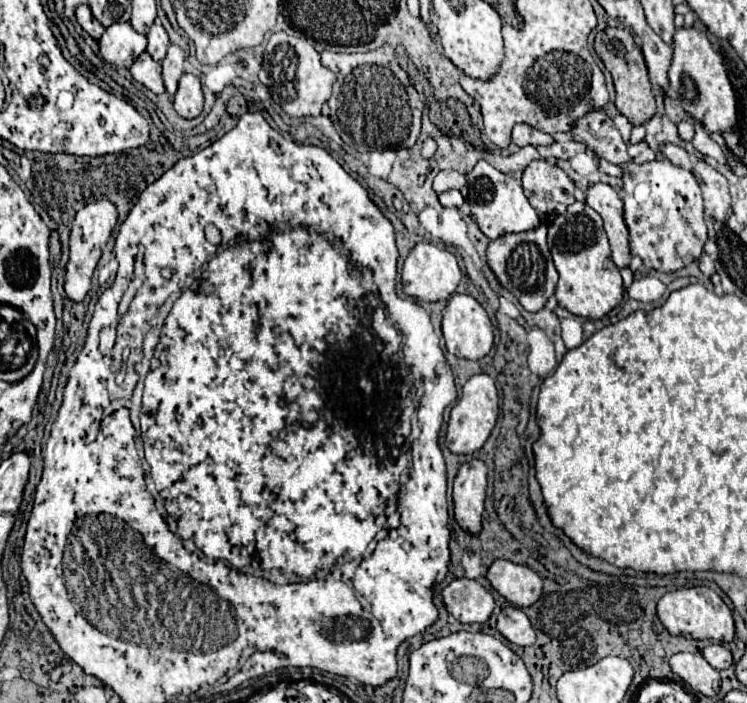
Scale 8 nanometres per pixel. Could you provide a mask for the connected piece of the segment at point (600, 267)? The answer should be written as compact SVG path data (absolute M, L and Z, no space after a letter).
M580 201L572 203L568 211L556 217L548 227L548 245L560 275L556 285L556 299L560 307L584 319L602 319L622 301L622 277L618 267L612 263L602 217L592 207Z

